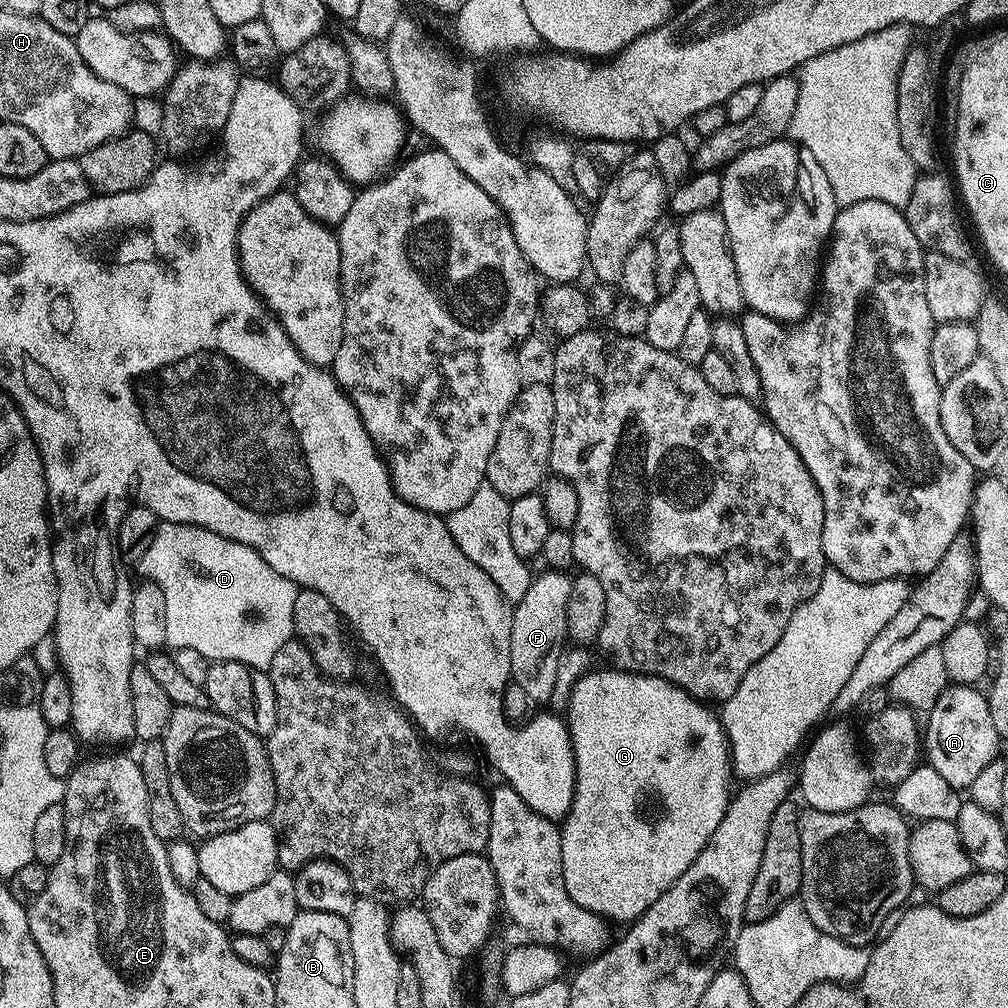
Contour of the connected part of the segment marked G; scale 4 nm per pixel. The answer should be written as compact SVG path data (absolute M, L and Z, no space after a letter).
M589 670L583 678L572 688L572 696L566 705L566 723L568 733L572 739L572 749L576 759L576 793L572 799L572 805L567 816L562 821L559 829L560 845L562 846L562 878L566 886L566 894L578 906L601 916L605 921L624 920L631 922L637 920L642 913L702 854L706 842L718 830L718 822L722 822L722 814L726 814L730 791L728 792L728 779L733 779L732 762L728 751L728 735L724 732L724 726L719 715L711 712L707 703L696 700L688 692L662 680L657 676L639 676L637 672L622 672L619 670L607 670L608 672L595 672Z

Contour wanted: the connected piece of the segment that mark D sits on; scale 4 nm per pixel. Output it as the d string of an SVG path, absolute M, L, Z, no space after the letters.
M161 523L156 529L154 538L150 542L150 550L142 554L138 565L138 571L141 572L145 581L157 584L162 590L162 598L166 598L166 638L168 644L173 649L185 648L186 650L198 650L209 662L217 660L229 660L230 662L242 662L251 668L266 670L270 662L274 662L274 654L278 654L280 649L287 640L293 639L294 636L294 598L297 594L297 586L290 582L290 578L282 578L270 562L266 562L250 546L242 542L234 542L230 538L222 538L222 534L214 534L205 528L199 528L193 524L170 524Z

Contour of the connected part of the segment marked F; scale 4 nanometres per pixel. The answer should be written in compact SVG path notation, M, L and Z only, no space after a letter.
M544 570L544 573L533 575L526 594L522 594L522 598L517 602L511 609L512 621L510 622L510 674L512 675L511 680L509 680L506 690L504 691L504 715L509 718L517 718L516 716L524 716L523 718L528 718L533 715L537 710L543 709L545 705L551 701L552 691L556 685L556 679L558 678L558 666L560 665L560 660L564 657L566 651L566 643L569 639L568 635L568 623L566 622L566 606L570 602L570 586L572 585L572 576L569 575L567 571L564 570Z

